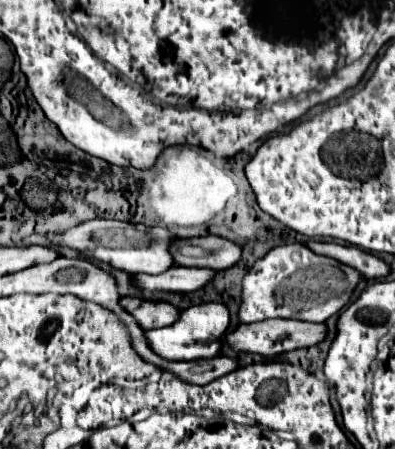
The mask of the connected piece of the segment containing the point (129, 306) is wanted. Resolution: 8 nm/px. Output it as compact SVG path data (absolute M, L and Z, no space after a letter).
M124 297L124 299L120 299L120 305L134 319L138 319L138 325L144 331L172 325L178 319L178 309L172 307L170 303L152 303L152 301L144 301L144 299L136 299L136 297Z

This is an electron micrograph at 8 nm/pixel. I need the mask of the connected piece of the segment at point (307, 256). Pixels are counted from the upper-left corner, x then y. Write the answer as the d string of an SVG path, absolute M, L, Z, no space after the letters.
M292 243L292 245L274 247L266 253L266 257L258 259L242 279L242 301L238 309L238 319L240 323L256 323L266 319L296 319L296 321L324 323L330 315L338 313L350 301L350 295L360 279L362 275L356 269L342 265L330 257L316 255L306 245Z

